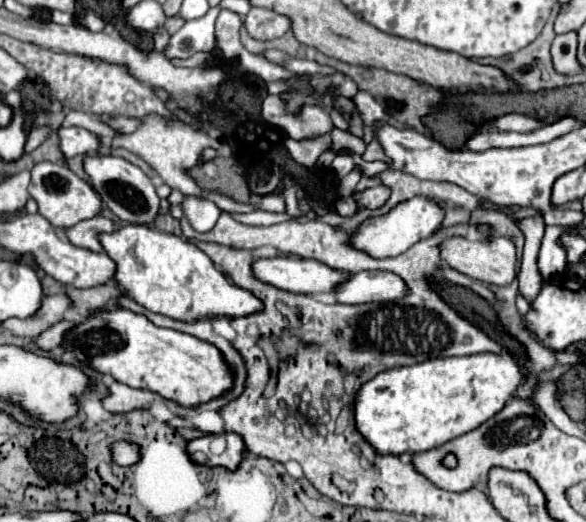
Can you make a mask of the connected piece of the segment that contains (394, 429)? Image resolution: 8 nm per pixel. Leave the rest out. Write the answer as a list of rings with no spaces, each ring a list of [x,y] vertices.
[[[509,353],[429,359],[387,369],[355,393],[355,427],[379,455],[429,451],[499,413],[521,381],[523,373]]]

